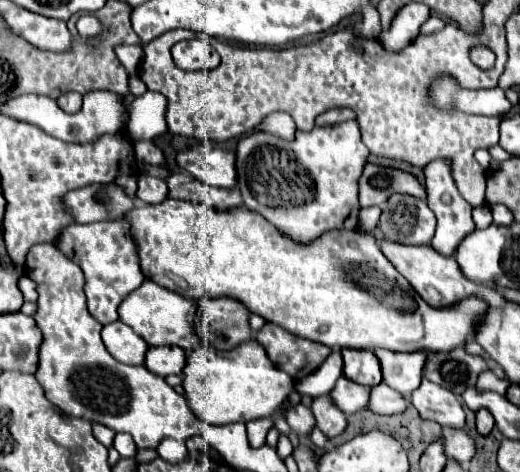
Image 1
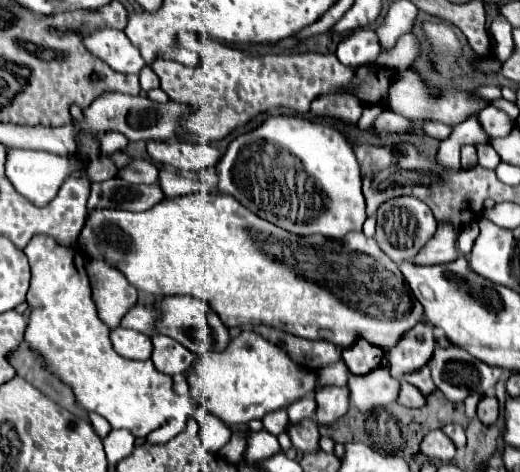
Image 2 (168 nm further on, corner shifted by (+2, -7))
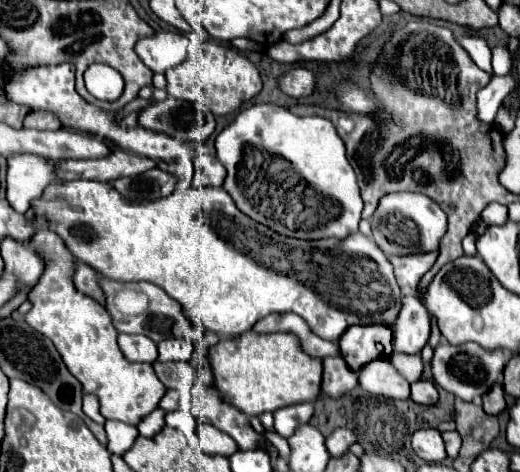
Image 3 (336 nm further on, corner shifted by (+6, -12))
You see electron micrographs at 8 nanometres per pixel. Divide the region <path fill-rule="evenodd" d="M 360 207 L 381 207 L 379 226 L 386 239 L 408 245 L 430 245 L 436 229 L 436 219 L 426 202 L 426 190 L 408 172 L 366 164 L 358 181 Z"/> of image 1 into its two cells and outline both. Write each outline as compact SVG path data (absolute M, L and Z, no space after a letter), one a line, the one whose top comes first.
M366 164L358 181L360 207L381 207L393 194L405 194L426 199L426 190L408 172Z
M393 194L381 209L379 226L386 239L408 245L430 245L436 219L426 199Z

